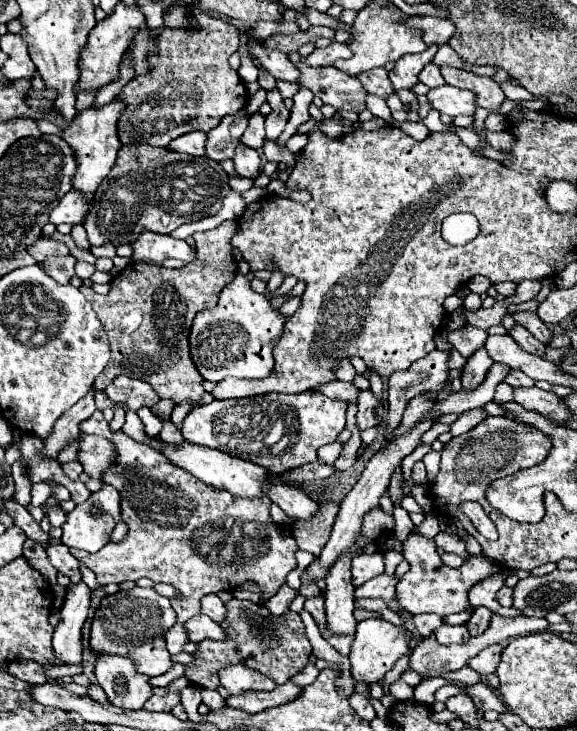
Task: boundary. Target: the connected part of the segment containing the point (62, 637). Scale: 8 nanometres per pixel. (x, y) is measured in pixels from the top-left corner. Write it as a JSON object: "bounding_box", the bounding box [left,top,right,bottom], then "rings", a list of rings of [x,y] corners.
{"bounding_box":[53,581,89,665],"rings":[[[81,581],[71,587],[61,607],[61,621],[53,633],[53,653],[63,665],[83,663],[83,625],[89,613],[89,587]]]}

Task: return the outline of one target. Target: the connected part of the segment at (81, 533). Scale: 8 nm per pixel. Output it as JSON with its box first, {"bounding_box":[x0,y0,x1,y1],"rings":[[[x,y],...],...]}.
{"bounding_box":[61,485,121,553],"rings":[[[101,485],[99,491],[91,493],[89,501],[85,501],[83,505],[77,505],[71,513],[67,513],[67,521],[63,523],[61,541],[67,547],[97,553],[109,541],[109,535],[115,529],[117,521],[121,521],[121,495],[111,485]]]}

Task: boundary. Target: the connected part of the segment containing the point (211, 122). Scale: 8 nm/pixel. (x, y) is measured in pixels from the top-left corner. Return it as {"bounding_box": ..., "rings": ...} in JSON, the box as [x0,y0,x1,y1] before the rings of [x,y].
{"bounding_box":[119,9,247,147],"rings":[[[193,9],[193,19],[195,19],[193,31],[163,29],[157,35],[157,53],[149,57],[149,65],[151,65],[149,73],[135,77],[119,93],[119,97],[127,103],[127,109],[119,117],[121,143],[145,141],[149,145],[167,147],[169,141],[177,139],[183,133],[197,131],[197,129],[211,131],[213,127],[219,125],[219,121],[225,115],[237,113],[239,109],[245,107],[247,89],[245,89],[241,77],[237,75],[237,71],[231,69],[231,65],[229,65],[229,55],[233,55],[239,47],[239,37],[235,33],[241,33],[241,31],[223,19],[215,19],[213,15],[207,15],[207,13],[201,13],[195,9]]]}

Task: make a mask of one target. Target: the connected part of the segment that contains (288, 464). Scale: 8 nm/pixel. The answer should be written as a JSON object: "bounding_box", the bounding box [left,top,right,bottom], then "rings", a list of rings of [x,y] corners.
{"bounding_box":[181,391,346,473],"rings":[[[305,391],[297,395],[269,393],[269,395],[249,397],[249,399],[221,399],[221,401],[215,399],[209,405],[201,405],[193,409],[185,417],[181,433],[189,443],[205,445],[205,447],[229,453],[233,457],[253,461],[261,467],[267,467],[271,473],[285,473],[285,471],[299,469],[301,465],[317,461],[317,449],[327,443],[333,443],[343,431],[343,427],[346,427],[346,412],[345,403],[333,401],[319,391]]]}

